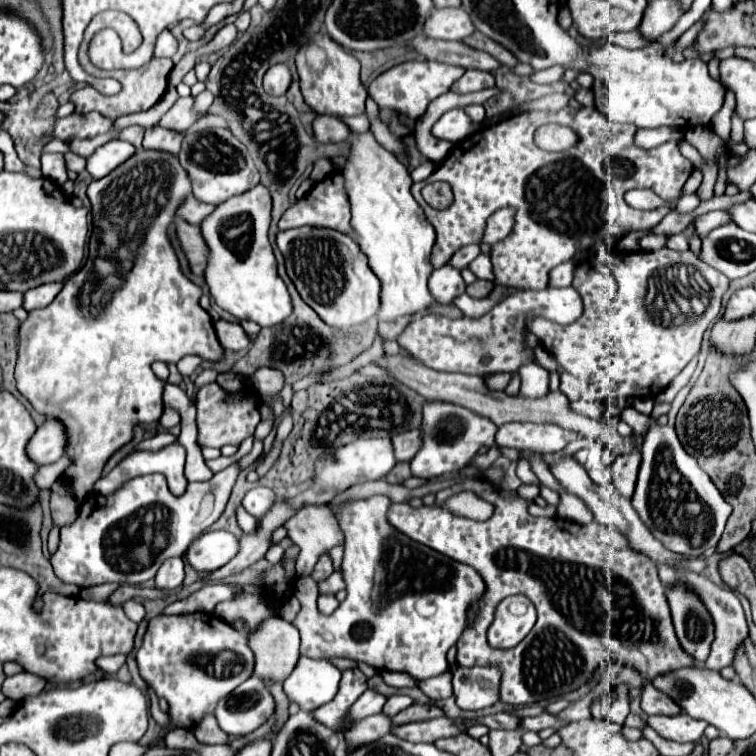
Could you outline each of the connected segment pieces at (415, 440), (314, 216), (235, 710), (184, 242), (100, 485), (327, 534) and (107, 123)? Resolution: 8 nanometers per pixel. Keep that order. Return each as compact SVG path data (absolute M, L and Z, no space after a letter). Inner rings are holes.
M411 429L407 433L399 433L393 437L393 445L397 461L411 461L423 445L423 431Z
M339 173L319 181L305 199L295 201L279 219L281 231L303 225L351 233L349 199L345 187L339 185Z
M251 675L233 693L223 697L215 709L219 727L227 735L243 737L261 727L275 711L275 699L265 683Z
M177 219L177 237L181 241L181 247L189 259L189 265L191 265L191 271L195 275L203 275L205 267L207 267L207 259L209 259L209 253L207 253L207 245L201 237L201 231L199 227L195 225L189 225L187 221L183 219Z
M175 441L159 451L133 451L127 455L119 467L115 467L109 475L95 483L95 491L101 495L109 495L113 489L119 489L121 483L149 473L163 473L167 477L169 489L173 495L183 495L187 487L187 479L183 475L185 465L185 447Z
M301 505L283 527L287 529L287 537L301 549L297 577L307 577L321 553L343 543L343 533L327 505Z
M71 113L63 119L57 121L55 127L55 137L57 139L87 139L87 137L95 137L101 133L109 133L115 129L115 121L103 117L101 113Z

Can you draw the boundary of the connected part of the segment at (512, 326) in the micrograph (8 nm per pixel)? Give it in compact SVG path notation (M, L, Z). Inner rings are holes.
M573 287L565 289L543 289L543 291L513 291L505 295L495 307L483 317L459 317L449 319L439 313L429 313L415 319L399 335L399 345L407 349L417 361L425 363L435 371L459 371L467 375L487 375L501 371L517 371L519 367L535 359L535 351L527 347L525 337L529 333L529 321L543 317L559 325L569 325L577 321L583 313L583 301Z

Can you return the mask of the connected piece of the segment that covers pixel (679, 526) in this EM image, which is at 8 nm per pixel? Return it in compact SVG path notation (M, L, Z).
M655 421L645 435L641 455L643 461L631 505L653 537L673 553L687 557L701 555L709 547L715 547L733 509L713 485L709 475L697 465L695 457L683 449L675 429L669 425L661 427Z

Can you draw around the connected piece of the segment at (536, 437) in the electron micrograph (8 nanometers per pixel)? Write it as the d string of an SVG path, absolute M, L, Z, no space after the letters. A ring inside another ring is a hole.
M507 423L499 427L495 441L501 447L555 453L577 437L579 433L571 433L555 423Z

